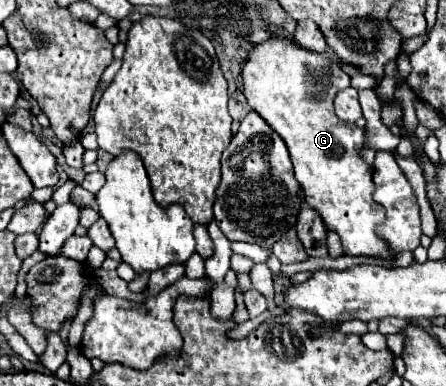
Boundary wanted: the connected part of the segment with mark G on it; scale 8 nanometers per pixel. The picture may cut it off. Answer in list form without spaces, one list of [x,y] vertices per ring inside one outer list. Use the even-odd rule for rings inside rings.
[[[271,32],[271,38],[255,44],[243,66],[243,94],[247,104],[283,138],[293,162],[295,178],[305,190],[307,204],[321,214],[327,228],[333,228],[341,236],[347,256],[377,256],[389,260],[393,256],[387,250],[387,244],[373,230],[385,220],[385,210],[371,196],[372,168],[359,156],[365,148],[365,130],[351,122],[341,122],[333,110],[333,98],[343,88],[349,88],[349,76],[337,62],[301,48],[293,36],[283,32]]]

